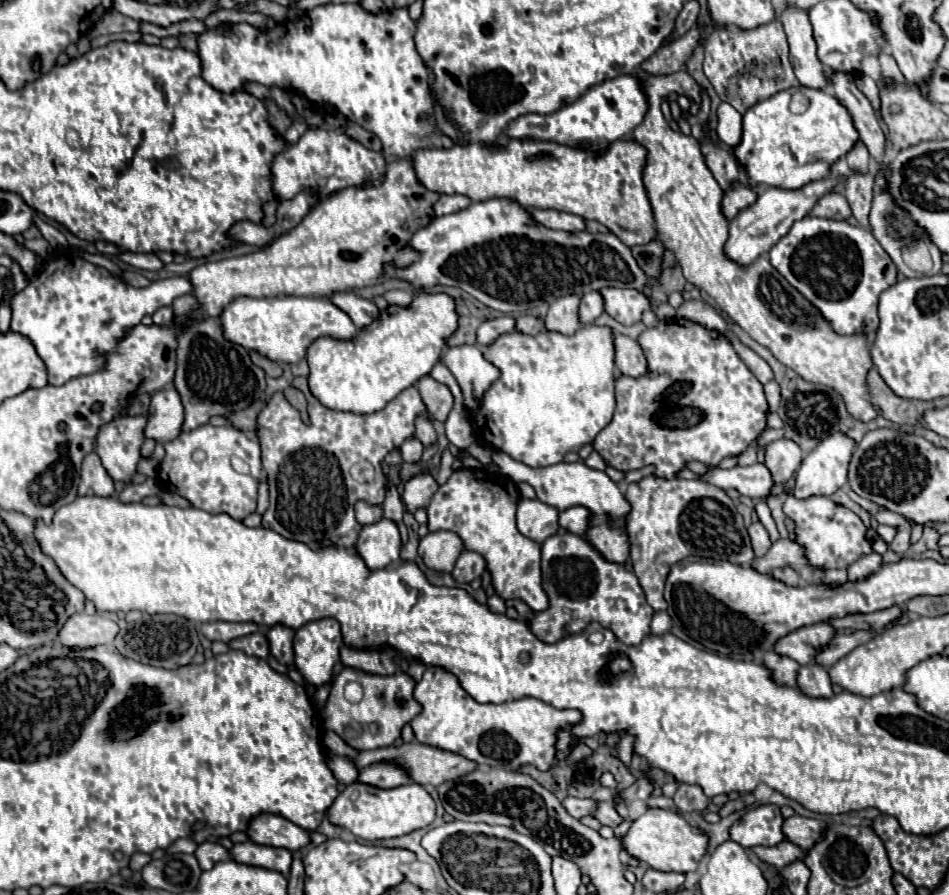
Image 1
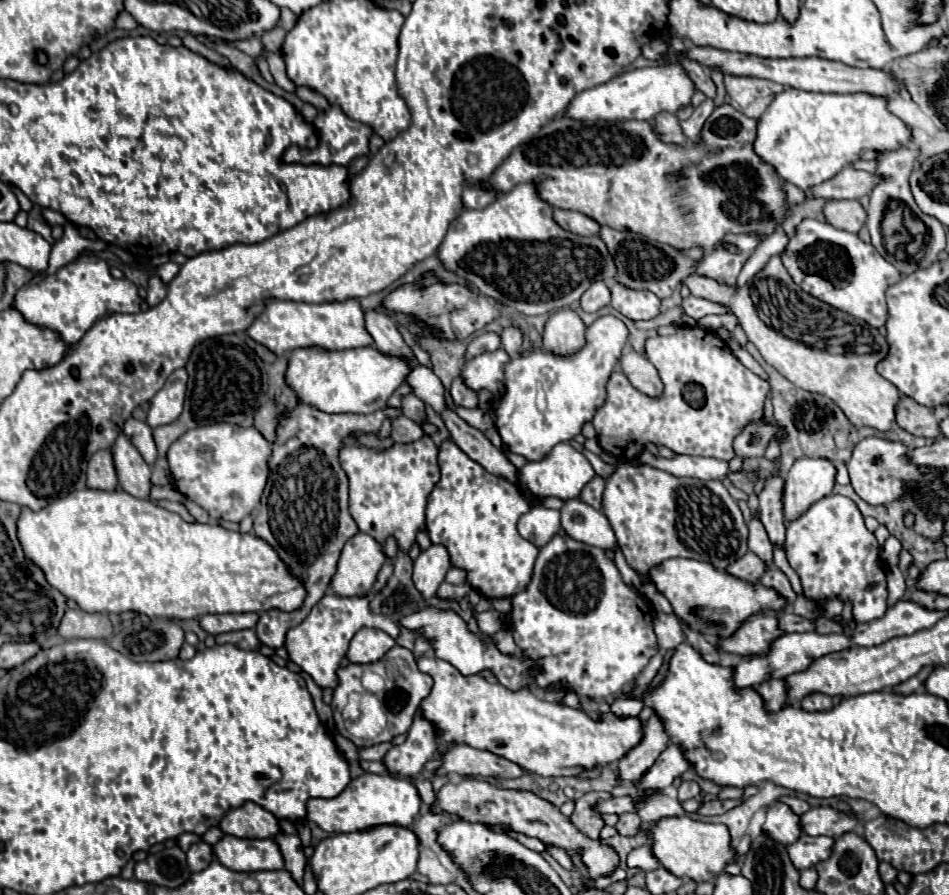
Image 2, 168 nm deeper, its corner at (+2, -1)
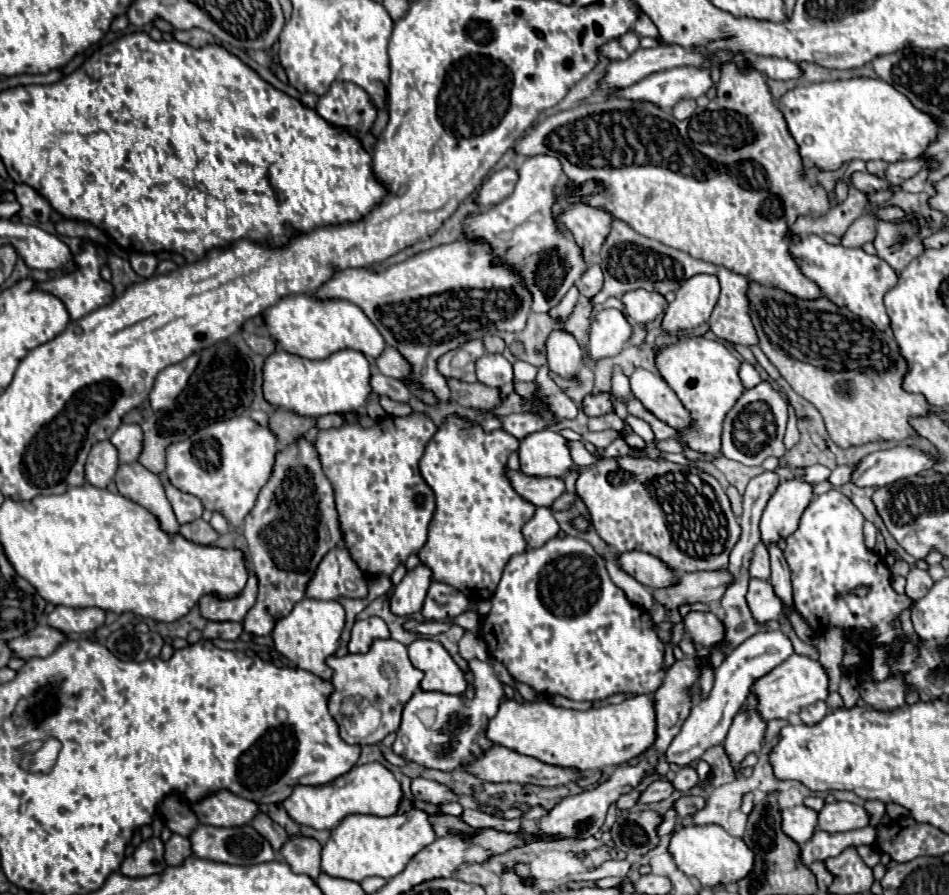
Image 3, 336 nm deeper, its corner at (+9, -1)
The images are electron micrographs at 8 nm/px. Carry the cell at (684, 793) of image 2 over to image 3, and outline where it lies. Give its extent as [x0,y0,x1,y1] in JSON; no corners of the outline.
[672,767,698,791]

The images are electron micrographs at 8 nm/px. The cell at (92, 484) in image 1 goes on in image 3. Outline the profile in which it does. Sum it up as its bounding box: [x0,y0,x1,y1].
[86,441,118,489]

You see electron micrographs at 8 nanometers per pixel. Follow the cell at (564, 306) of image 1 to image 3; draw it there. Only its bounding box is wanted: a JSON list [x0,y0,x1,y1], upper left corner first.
[546,331,582,381]

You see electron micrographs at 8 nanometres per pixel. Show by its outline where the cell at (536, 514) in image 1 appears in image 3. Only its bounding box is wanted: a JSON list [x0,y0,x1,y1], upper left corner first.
[522,507,560,547]

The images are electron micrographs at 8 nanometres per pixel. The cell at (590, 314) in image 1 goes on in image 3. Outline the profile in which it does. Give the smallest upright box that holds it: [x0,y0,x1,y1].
[578,265,604,299]

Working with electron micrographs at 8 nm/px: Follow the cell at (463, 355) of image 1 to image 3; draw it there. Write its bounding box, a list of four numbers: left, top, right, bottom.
[476,353,512,387]

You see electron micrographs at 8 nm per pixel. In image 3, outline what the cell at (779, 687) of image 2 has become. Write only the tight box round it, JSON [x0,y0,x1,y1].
[724,695,766,773]

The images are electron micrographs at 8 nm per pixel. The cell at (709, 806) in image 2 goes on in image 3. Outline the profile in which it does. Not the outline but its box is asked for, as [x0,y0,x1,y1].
[674,795,704,817]

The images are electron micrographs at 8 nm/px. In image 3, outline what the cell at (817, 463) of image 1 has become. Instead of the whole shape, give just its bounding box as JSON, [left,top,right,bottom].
[760,479,812,547]

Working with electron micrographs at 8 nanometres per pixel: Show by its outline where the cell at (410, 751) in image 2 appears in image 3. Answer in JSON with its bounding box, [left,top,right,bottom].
[392,659,504,771]

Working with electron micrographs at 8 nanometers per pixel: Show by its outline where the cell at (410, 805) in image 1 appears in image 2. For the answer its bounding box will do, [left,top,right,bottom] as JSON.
[307,773,423,833]

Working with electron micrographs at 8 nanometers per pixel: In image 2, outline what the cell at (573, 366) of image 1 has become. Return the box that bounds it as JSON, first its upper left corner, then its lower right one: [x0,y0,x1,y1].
[493,315,625,461]

